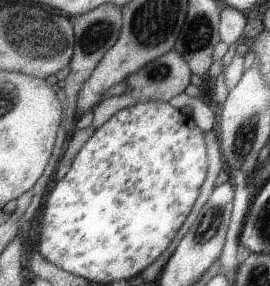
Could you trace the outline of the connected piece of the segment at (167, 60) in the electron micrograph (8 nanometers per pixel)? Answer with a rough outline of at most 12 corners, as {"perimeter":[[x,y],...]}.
{"perimeter":[[172,48],[128,78],[93,108],[98,127],[118,109],[170,101],[192,77]]}

